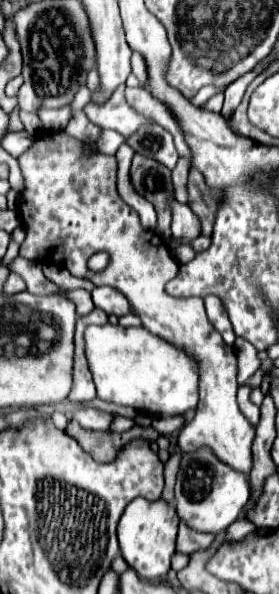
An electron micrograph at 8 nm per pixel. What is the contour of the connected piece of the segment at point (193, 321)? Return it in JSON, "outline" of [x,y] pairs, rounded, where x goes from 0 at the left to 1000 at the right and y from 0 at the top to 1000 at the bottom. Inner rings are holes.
{"outline":[[[179,222],[143,226],[122,246],[65,266],[65,276],[86,300],[65,357],[93,387],[72,431],[122,441],[229,444],[251,461],[294,465],[337,481],[416,485],[459,502],[473,525],[509,539],[523,556],[717,609],[717,677],[695,704],[645,724],[638,751],[652,761],[695,761],[717,751],[746,751],[789,774],[889,801],[918,721],[860,694],[846,677],[846,593],[810,582],[796,566],[746,542],[724,502],[624,502],[595,495],[588,481],[631,465],[638,441],[595,407],[552,401],[545,391],[523,391],[487,357],[430,337],[416,323],[416,266],[373,259],[294,266],[287,236],[237,222]],[[366,421],[394,428],[387,451],[373,458],[315,455],[315,434]]]}

